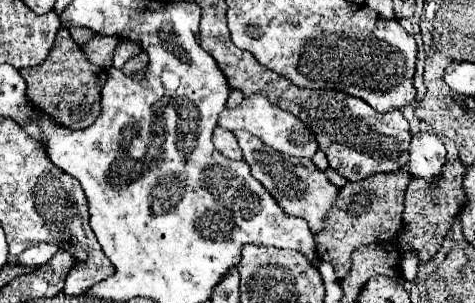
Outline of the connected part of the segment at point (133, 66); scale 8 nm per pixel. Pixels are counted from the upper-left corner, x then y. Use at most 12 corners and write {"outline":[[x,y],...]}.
{"outline":[[142,51],[124,65],[126,75],[146,71],[148,55]]}

